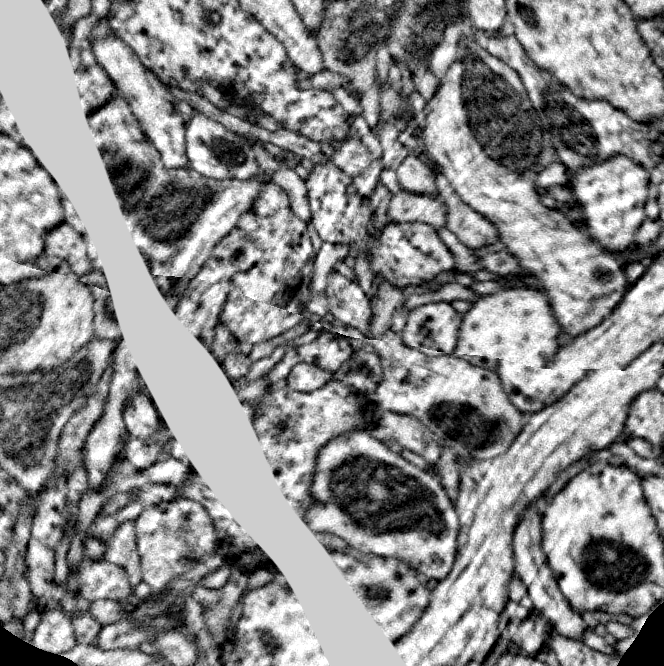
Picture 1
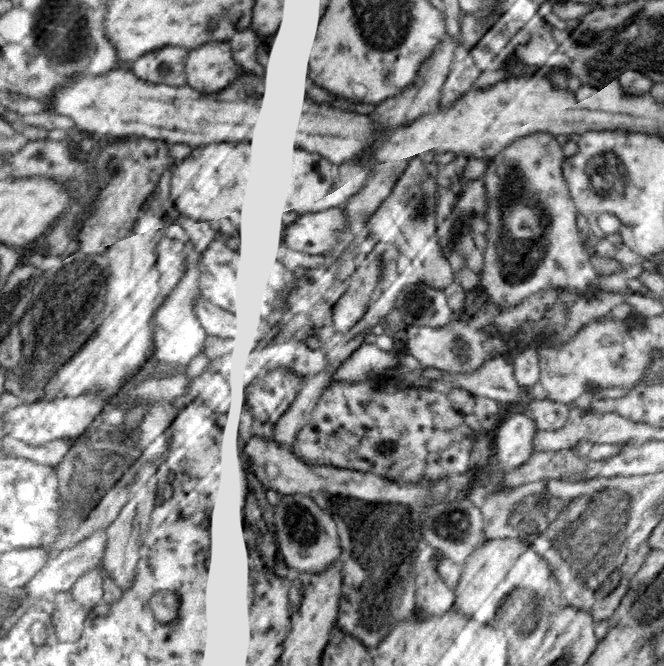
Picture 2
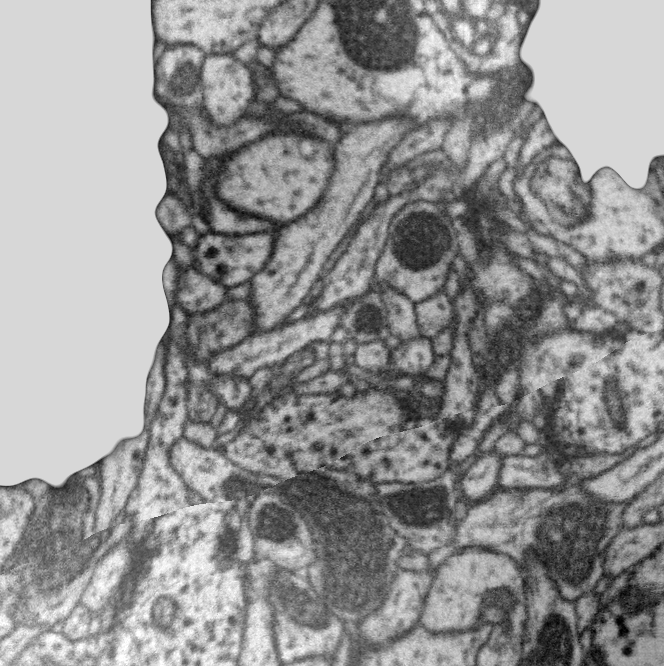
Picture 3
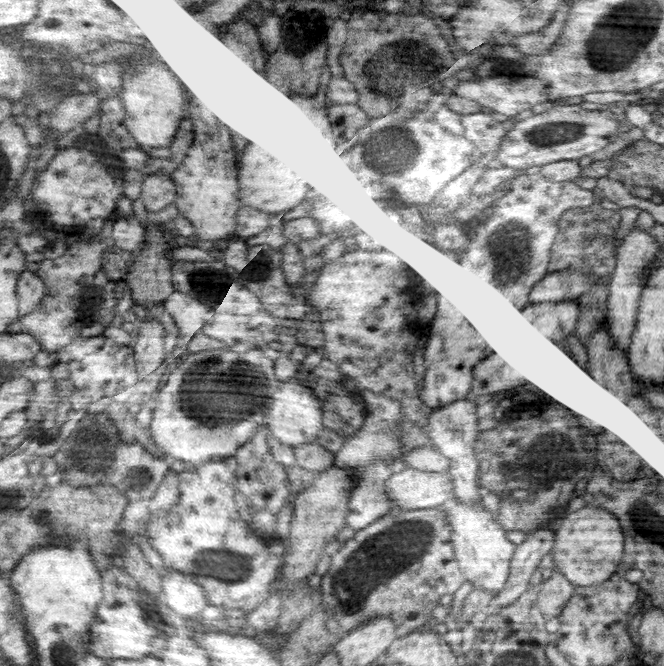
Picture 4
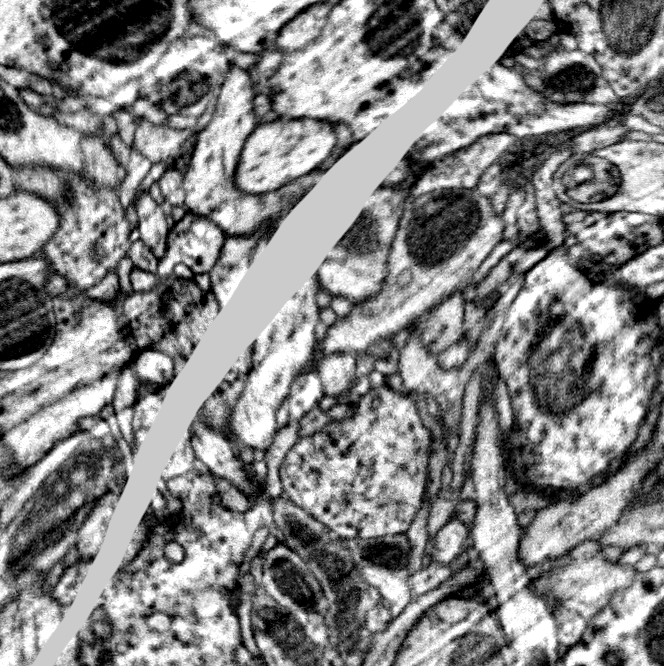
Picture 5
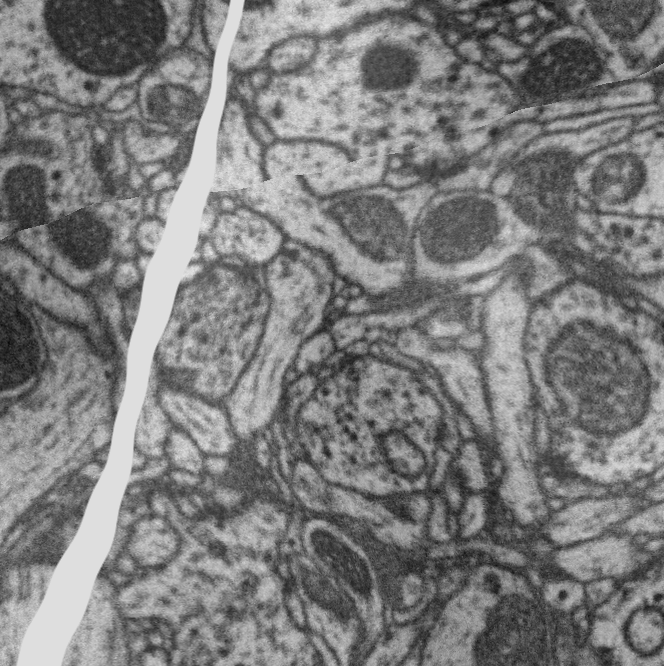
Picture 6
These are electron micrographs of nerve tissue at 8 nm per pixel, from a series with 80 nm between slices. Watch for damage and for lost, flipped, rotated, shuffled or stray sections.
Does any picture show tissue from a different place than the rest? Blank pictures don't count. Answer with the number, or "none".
4

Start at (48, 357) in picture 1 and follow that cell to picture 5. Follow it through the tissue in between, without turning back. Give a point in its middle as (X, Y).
(457, 661)

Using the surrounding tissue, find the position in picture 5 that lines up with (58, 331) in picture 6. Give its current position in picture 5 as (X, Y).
(71, 322)

